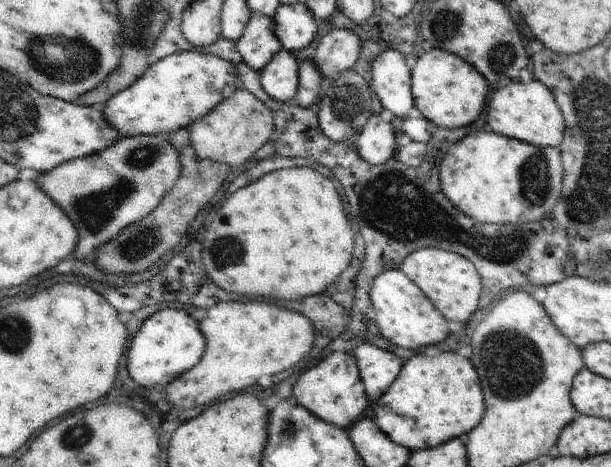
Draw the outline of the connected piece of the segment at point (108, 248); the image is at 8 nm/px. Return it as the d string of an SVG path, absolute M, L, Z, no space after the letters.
M185 146L179 151L181 160L181 176L175 186L165 194L161 204L143 216L139 222L123 228L115 238L105 242L95 250L95 266L105 274L139 274L145 272L149 266L153 266L163 254L173 250L179 240L185 236L193 218L201 212L201 208L215 196L217 188L225 182L231 169L227 164L210 159L197 158L195 150L191 146Z

